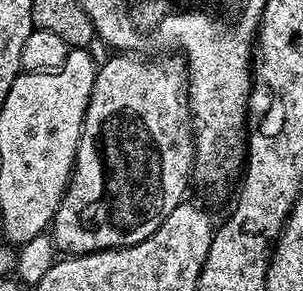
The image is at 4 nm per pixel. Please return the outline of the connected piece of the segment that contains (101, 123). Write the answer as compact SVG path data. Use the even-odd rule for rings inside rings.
M112 54L105 64L101 63L97 67L94 90L90 94L90 102L86 106L86 114L80 127L76 164L72 168L68 189L64 192L62 202L56 211L56 217L52 219L50 225L50 235L57 253L81 256L87 252L101 252L111 248L134 246L138 242L150 238L150 234L154 234L154 230L158 230L158 226L162 226L164 219L185 199L184 191L188 188L188 175L191 177L194 172L194 137L186 95L186 68L183 63L175 64L172 60L164 60L159 64L156 60L139 60L140 58L136 54Z

